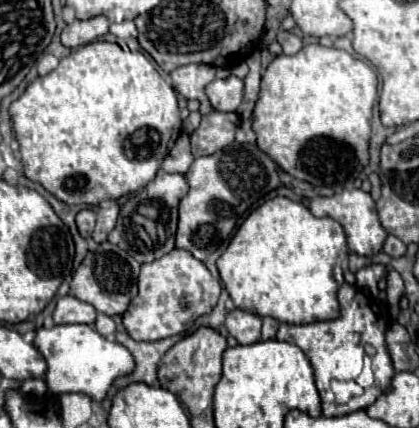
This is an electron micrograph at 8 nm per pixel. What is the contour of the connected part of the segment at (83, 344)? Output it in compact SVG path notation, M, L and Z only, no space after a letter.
M55 325L51 329L37 329L35 347L47 361L47 387L61 393L85 393L93 401L103 401L117 377L131 375L135 369L133 355L117 341L107 341L91 325Z

